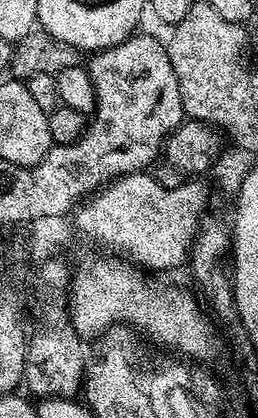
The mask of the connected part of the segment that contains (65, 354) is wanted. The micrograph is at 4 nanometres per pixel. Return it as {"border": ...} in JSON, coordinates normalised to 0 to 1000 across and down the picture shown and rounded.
{"border":[[[233,742],[186,751],[186,773],[109,813],[109,868],[93,892],[89,921],[109,923],[143,955],[271,952],[291,955],[322,935],[333,902],[333,856],[310,799],[283,785],[267,754]]]}

